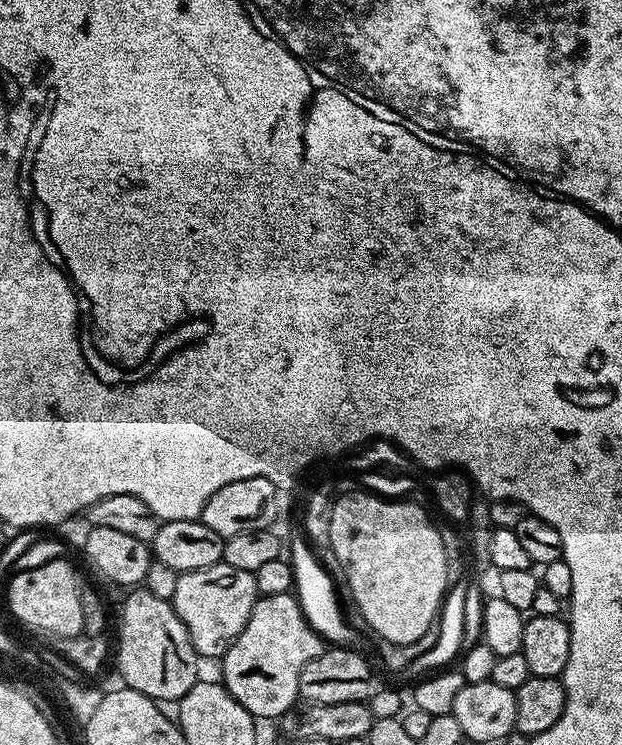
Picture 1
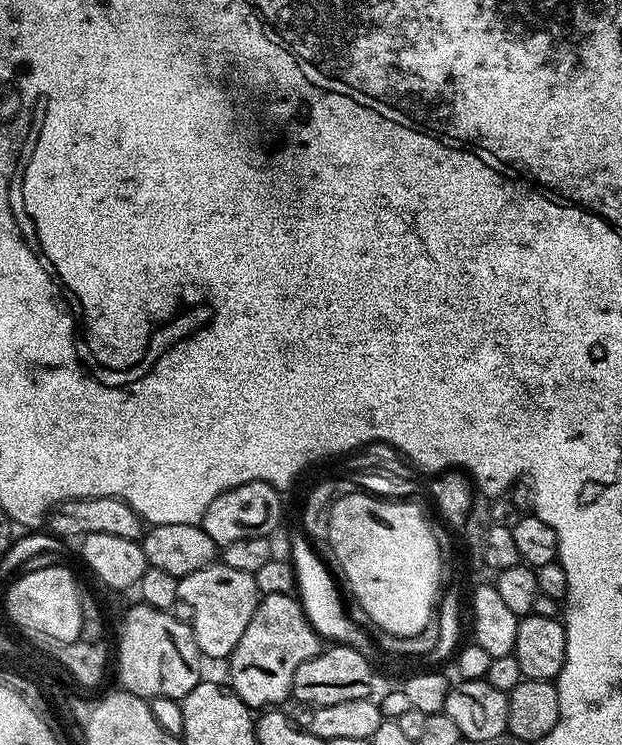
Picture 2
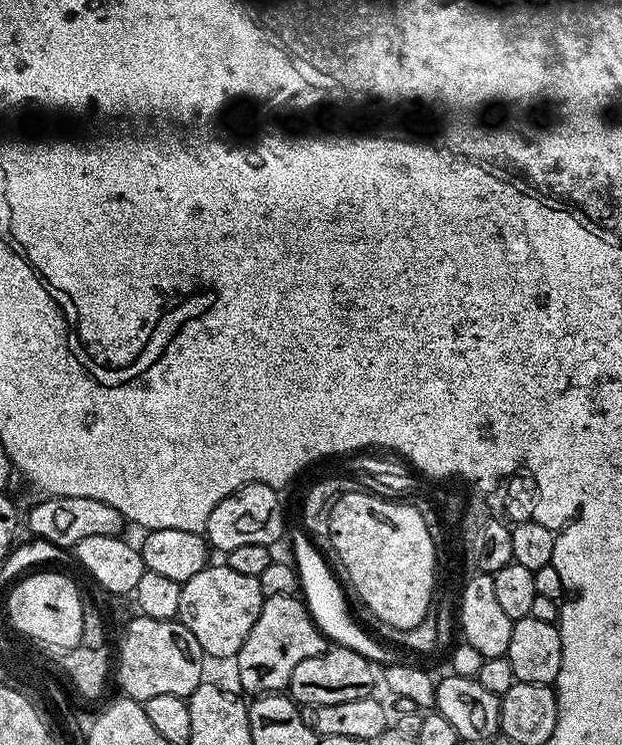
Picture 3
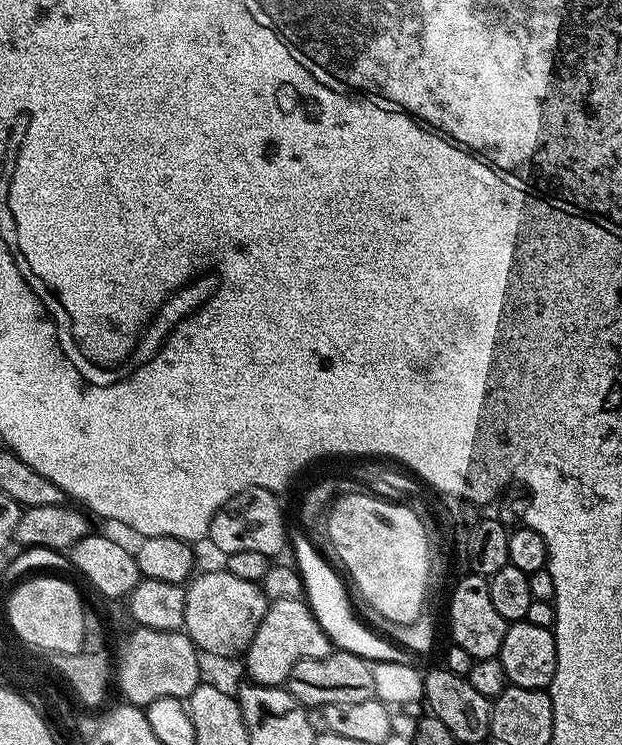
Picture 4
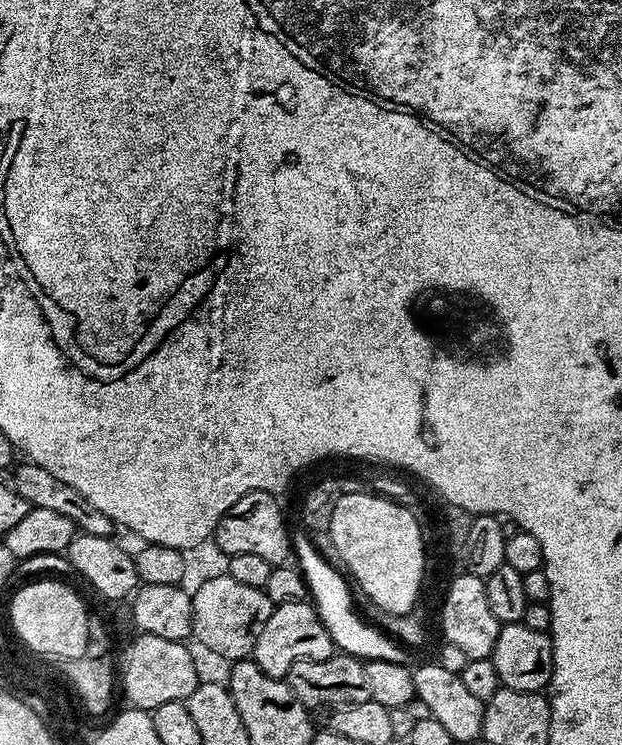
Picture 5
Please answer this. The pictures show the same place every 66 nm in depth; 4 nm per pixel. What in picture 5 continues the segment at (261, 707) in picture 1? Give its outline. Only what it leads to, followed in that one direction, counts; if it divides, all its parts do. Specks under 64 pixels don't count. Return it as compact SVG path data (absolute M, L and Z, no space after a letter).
M286 602L273 607L262 634L256 639L254 659L267 676L287 677L290 666L299 660L325 660L334 655L332 636L326 630L320 613L308 602Z

